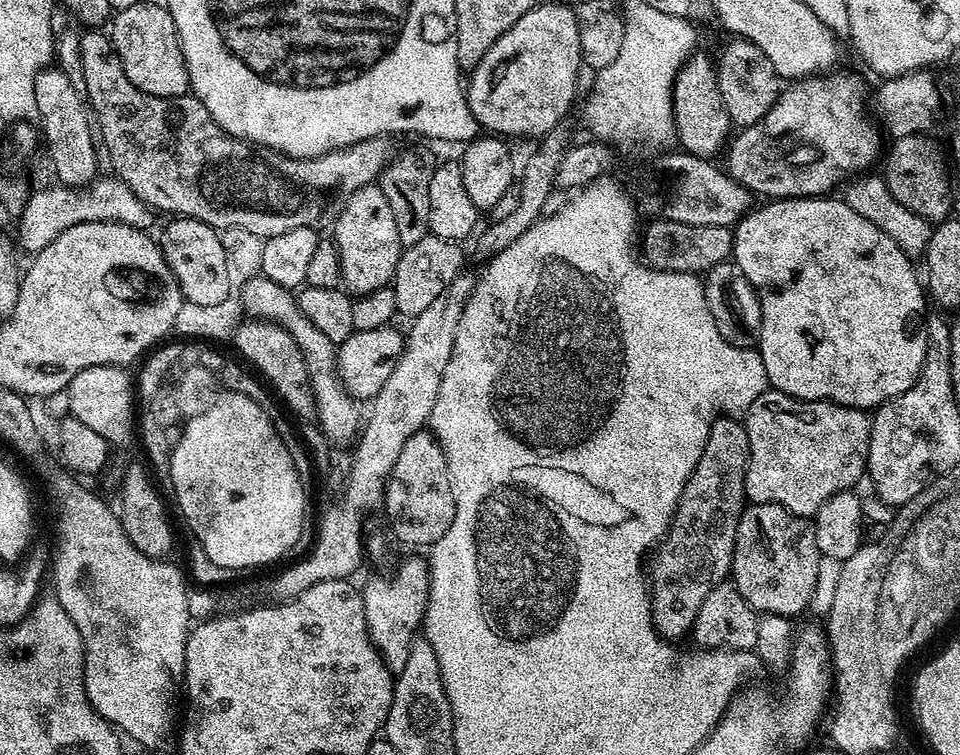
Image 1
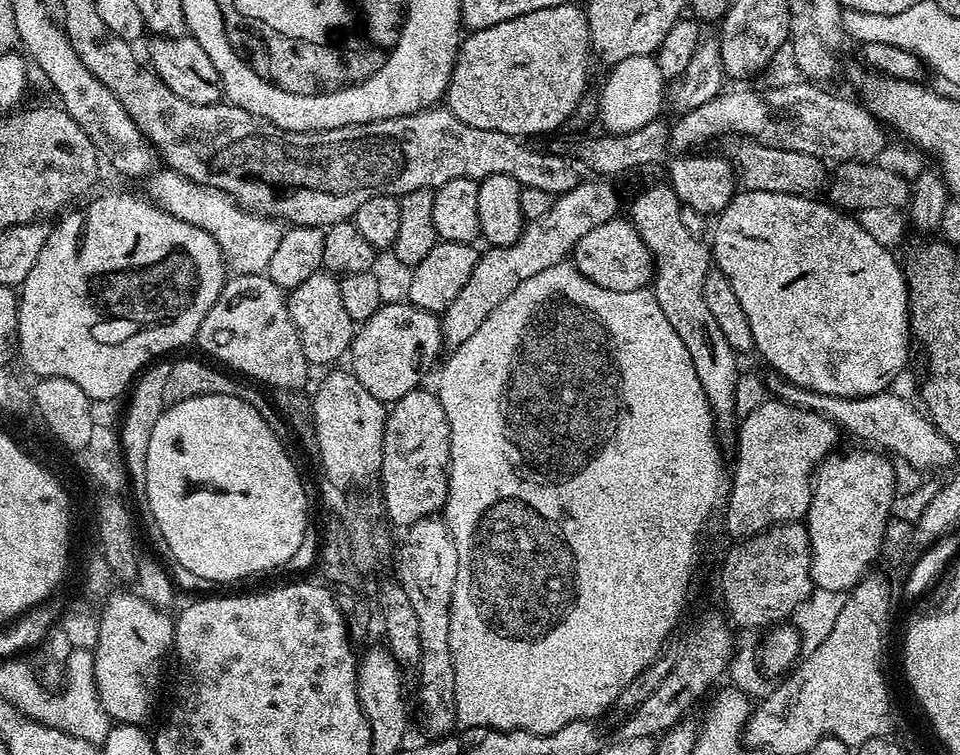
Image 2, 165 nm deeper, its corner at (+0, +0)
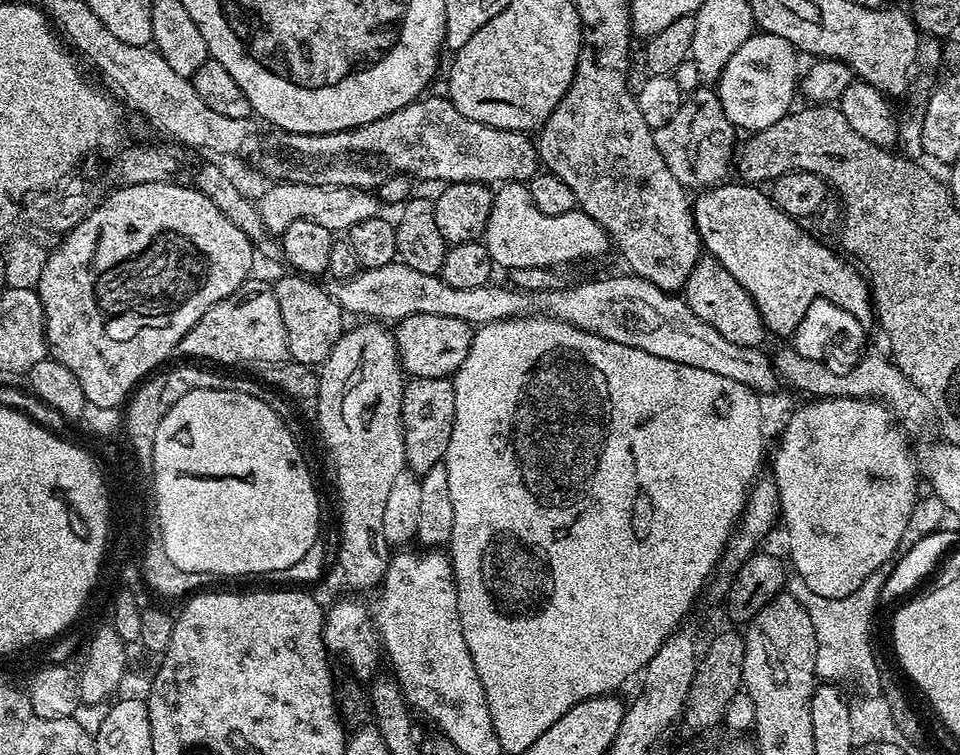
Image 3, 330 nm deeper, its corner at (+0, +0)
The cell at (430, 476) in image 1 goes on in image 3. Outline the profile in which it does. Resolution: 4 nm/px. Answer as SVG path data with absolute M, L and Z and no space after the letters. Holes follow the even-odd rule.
M447 376L412 378L405 383L402 398L402 430L404 431L404 463L415 474L429 472L442 463L450 446L454 426L454 386Z

